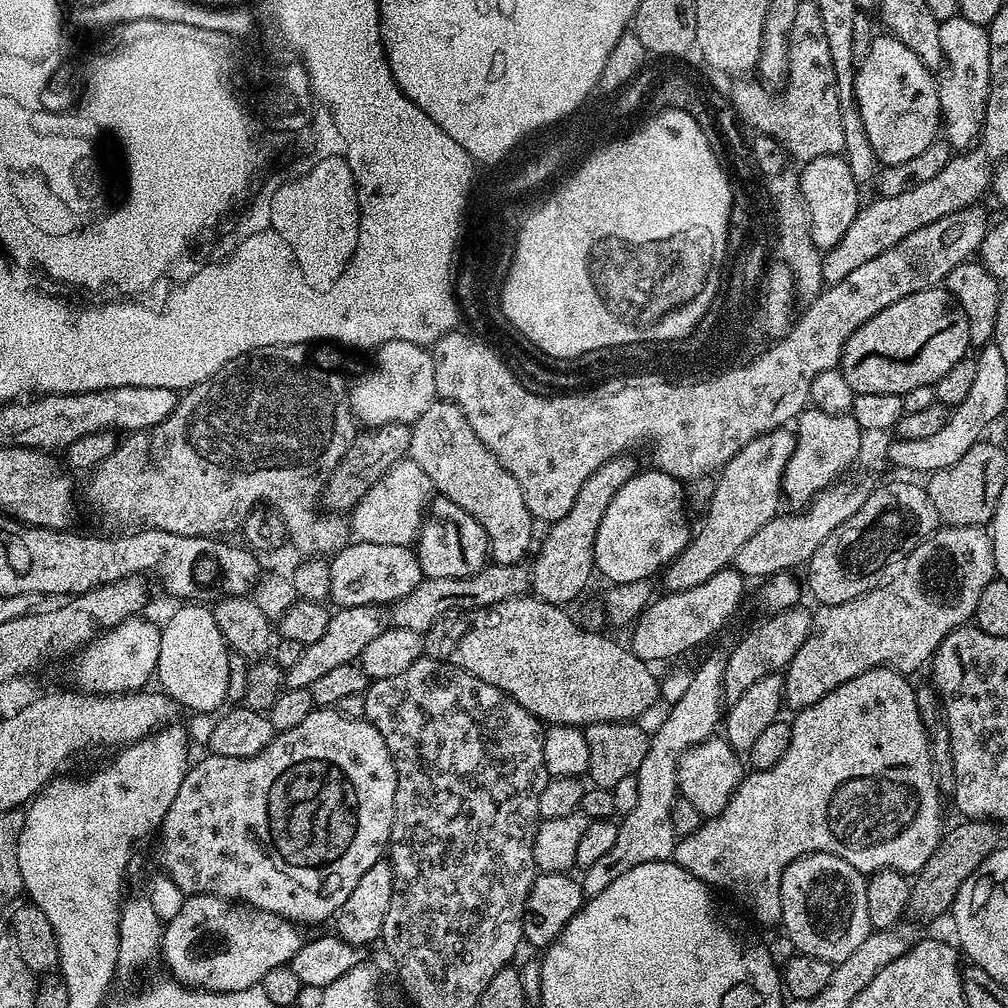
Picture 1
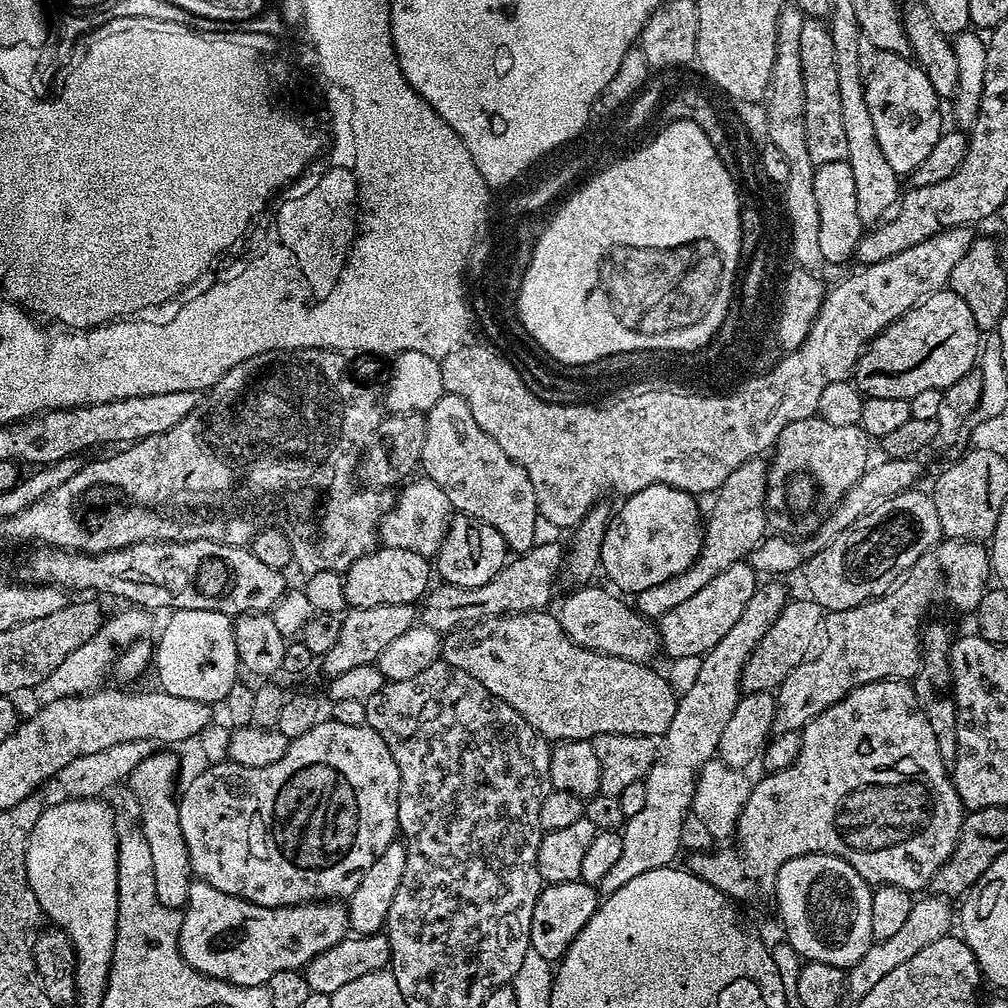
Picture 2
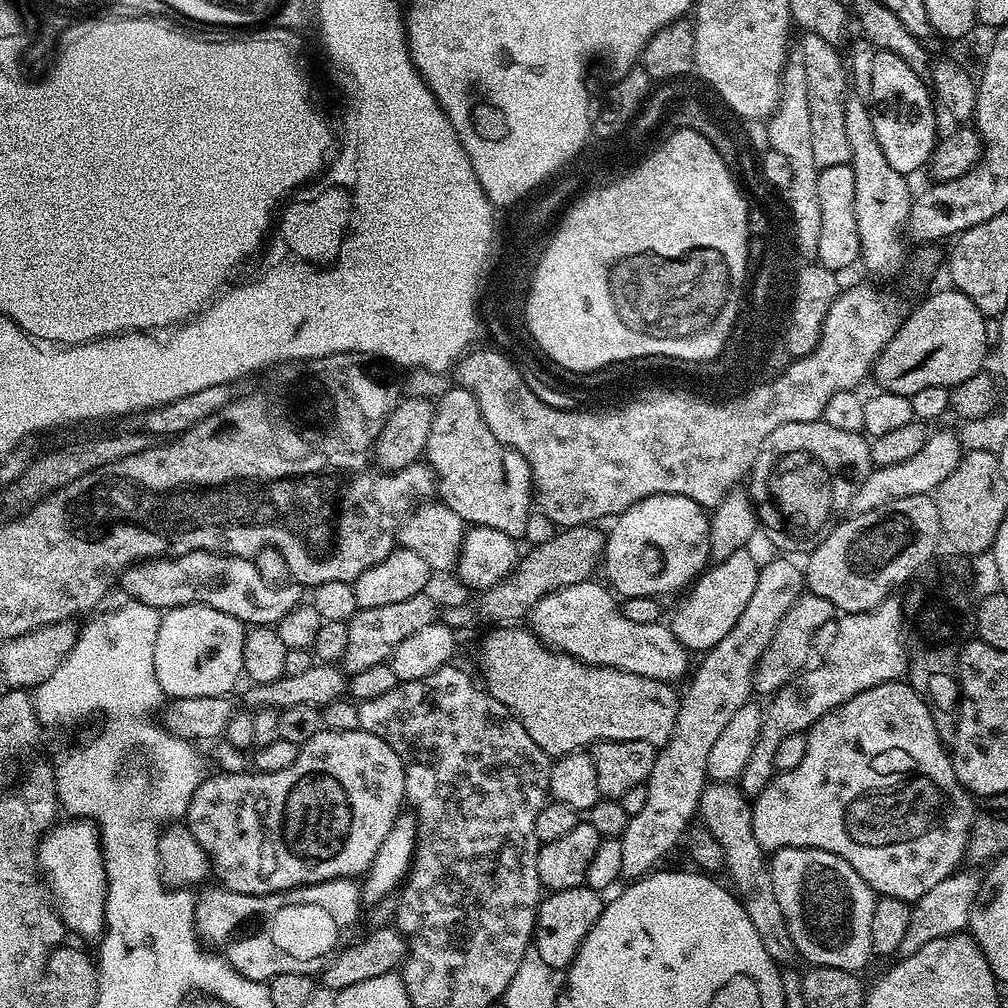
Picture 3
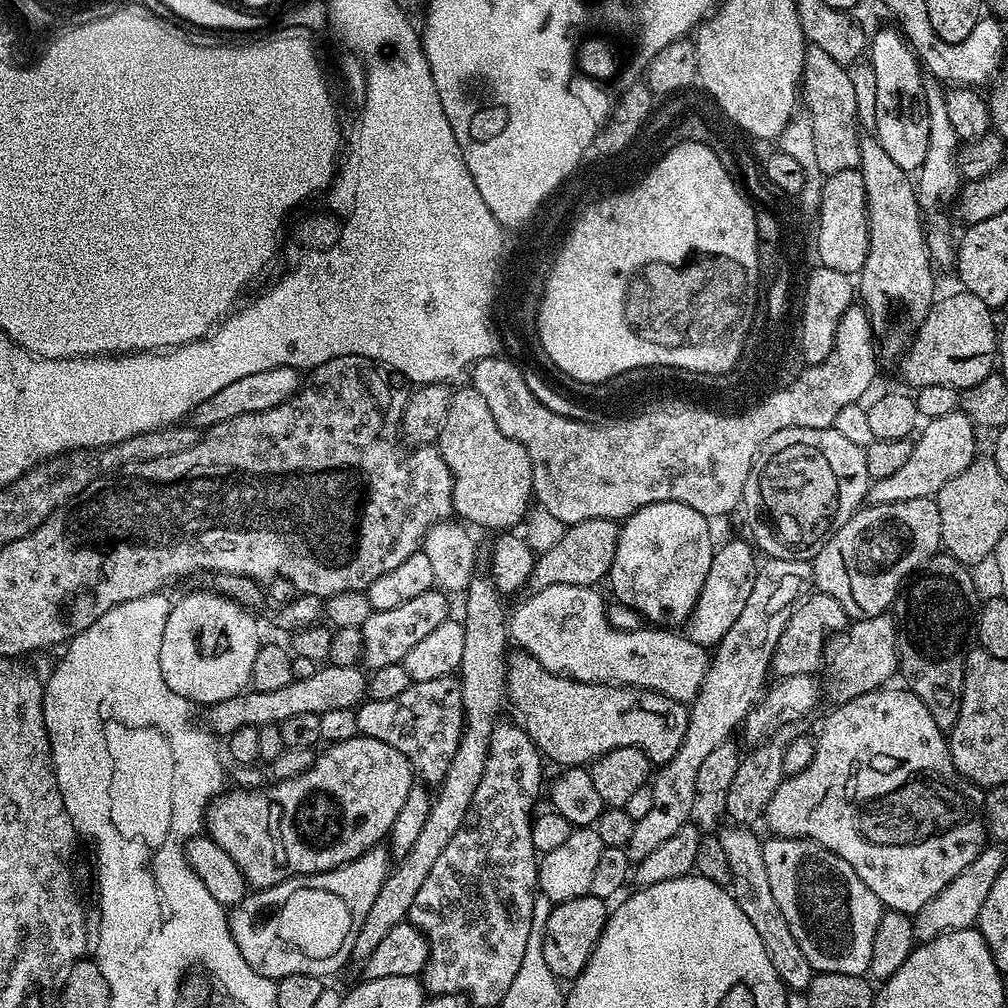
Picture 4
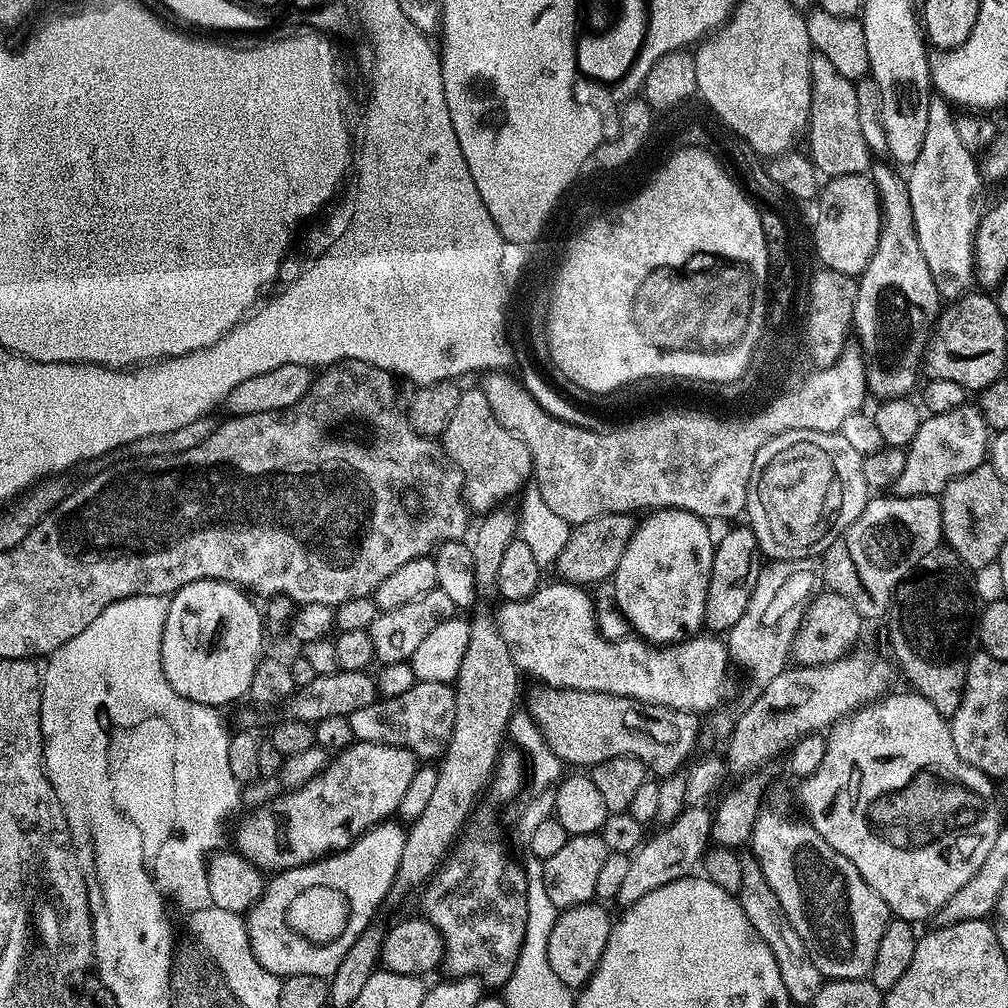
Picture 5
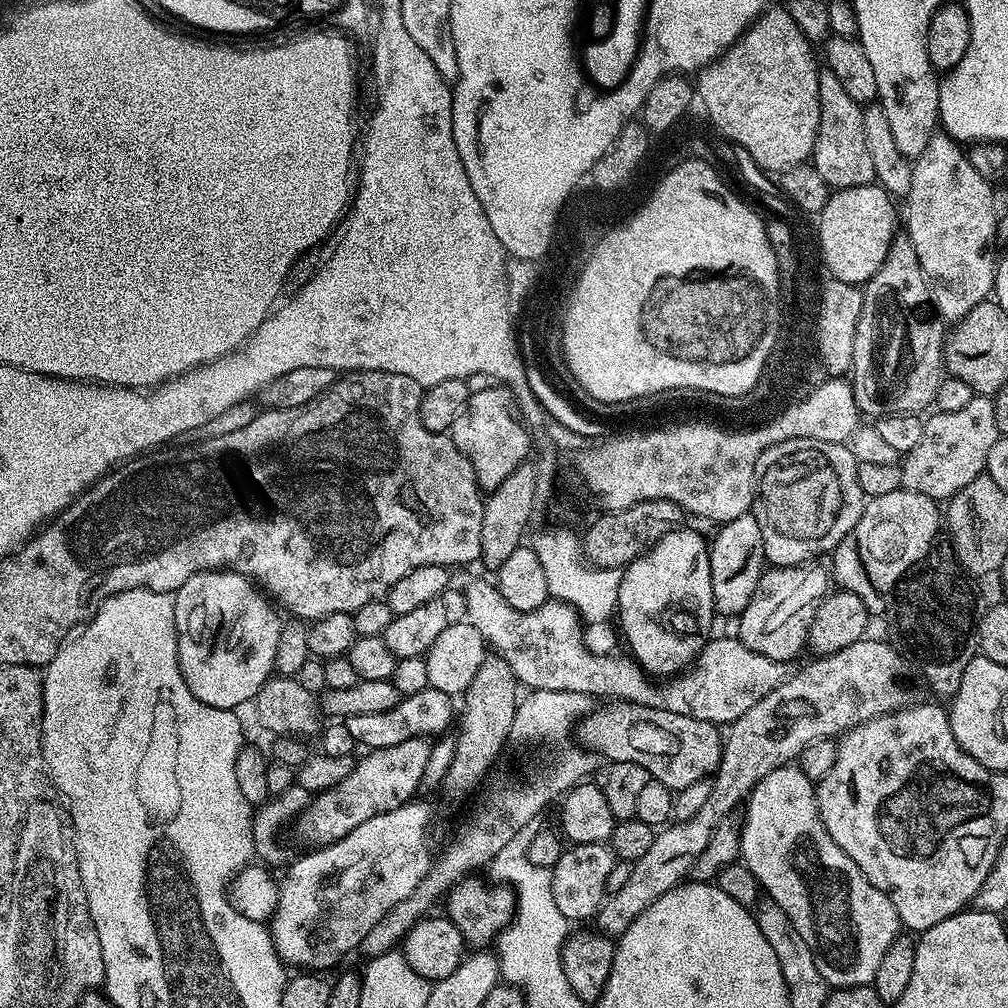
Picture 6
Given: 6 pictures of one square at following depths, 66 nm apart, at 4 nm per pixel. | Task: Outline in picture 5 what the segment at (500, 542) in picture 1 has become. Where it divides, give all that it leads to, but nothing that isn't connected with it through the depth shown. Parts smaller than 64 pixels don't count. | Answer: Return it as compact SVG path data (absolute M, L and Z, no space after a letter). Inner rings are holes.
M479 387L472 388L469 392L468 389L461 391L458 407L450 418L450 426L446 426L442 443L448 456L464 473L464 499L468 501L468 507L473 513L487 514L507 505L508 499L515 492L523 493L526 485L533 479L532 452L526 442L522 442L513 432L500 425L498 418L494 416L494 410L490 408L490 402L486 400L486 394Z

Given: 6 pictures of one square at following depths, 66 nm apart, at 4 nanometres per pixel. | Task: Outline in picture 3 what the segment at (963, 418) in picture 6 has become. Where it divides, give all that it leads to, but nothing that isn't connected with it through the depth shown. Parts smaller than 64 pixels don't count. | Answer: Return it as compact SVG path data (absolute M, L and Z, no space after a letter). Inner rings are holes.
M933 431L928 437L926 446L918 450L911 458L904 462L894 462L894 466L873 467L868 477L858 486L852 499L851 511L853 513L878 510L878 506L886 506L898 498L911 496L927 496L935 493L940 483L959 466L962 459L960 437L955 431Z

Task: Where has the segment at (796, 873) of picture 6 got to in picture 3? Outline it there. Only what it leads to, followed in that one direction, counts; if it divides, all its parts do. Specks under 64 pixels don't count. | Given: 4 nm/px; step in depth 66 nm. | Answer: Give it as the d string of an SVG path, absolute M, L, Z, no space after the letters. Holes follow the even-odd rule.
M779 848L771 853L770 871L774 894L778 898L778 906L782 906L782 914L797 953L805 956L809 960L807 963L812 966L830 966L859 973L868 956L873 955L870 934L877 893L841 856L821 848Z

